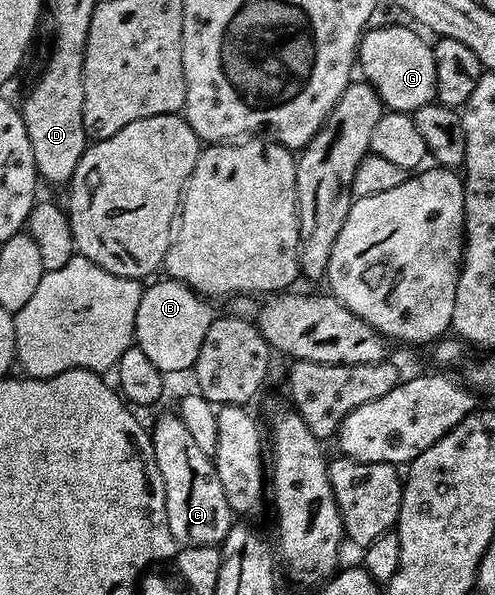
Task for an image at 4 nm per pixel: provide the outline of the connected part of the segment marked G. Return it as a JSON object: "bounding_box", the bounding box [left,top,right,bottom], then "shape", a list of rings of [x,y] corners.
{"bounding_box":[359,27,437,113],"shape":[[[377,27],[361,36],[359,71],[381,94],[381,102],[389,111],[412,113],[437,98],[435,57],[433,48],[424,43],[409,27]]]}

